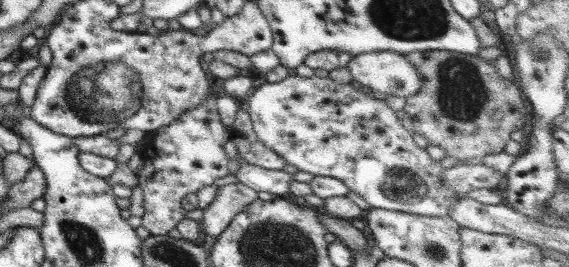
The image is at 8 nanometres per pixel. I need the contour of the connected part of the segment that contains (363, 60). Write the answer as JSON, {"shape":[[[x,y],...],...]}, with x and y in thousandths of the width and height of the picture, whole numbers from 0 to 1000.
{"shape":[[[664,191],[629,202],[620,210],[606,251],[615,270],[617,292],[629,315],[650,330],[656,345],[668,345],[668,352],[712,371],[715,360],[728,360],[728,348],[742,326],[735,270],[724,255],[724,240],[714,232],[714,210],[703,210],[699,195]]]}

